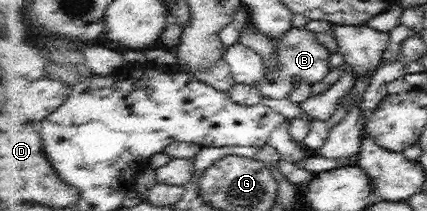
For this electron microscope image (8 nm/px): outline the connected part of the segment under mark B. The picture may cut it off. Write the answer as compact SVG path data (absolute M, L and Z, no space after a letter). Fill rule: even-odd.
M305 27L292 28L280 40L274 39L274 43L278 49L278 66L269 69L266 78L258 86L264 97L272 98L274 102L275 99L288 98L296 83L303 81L314 87L318 83L322 84L332 73L332 53Z

